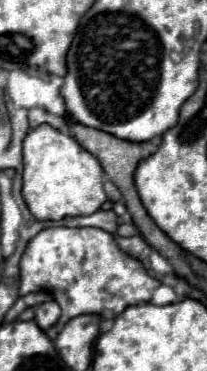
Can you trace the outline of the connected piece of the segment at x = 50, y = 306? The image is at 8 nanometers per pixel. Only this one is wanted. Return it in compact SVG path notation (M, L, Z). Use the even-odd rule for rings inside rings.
M46 301L42 305L36 305L34 307L34 313L36 313L34 321L40 325L40 329L46 331L48 327L56 325L56 321L60 317L60 307L58 307L56 301Z

